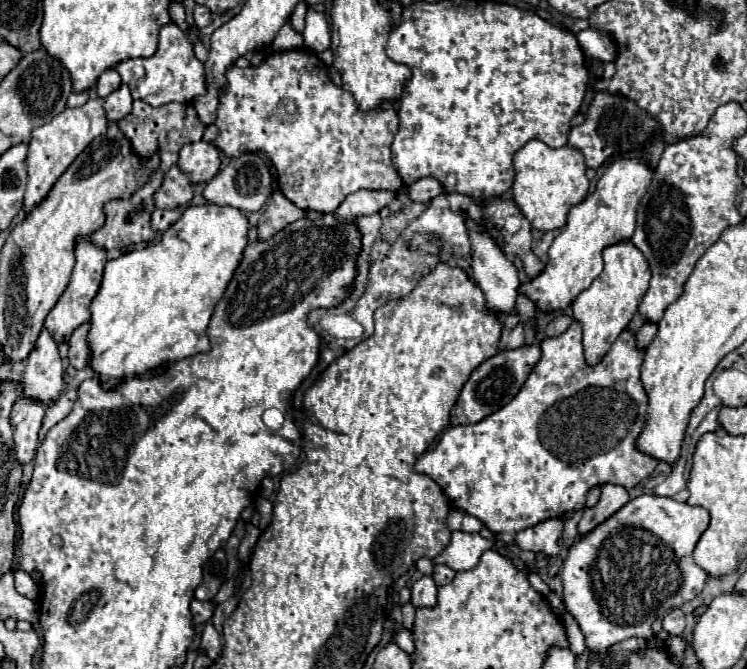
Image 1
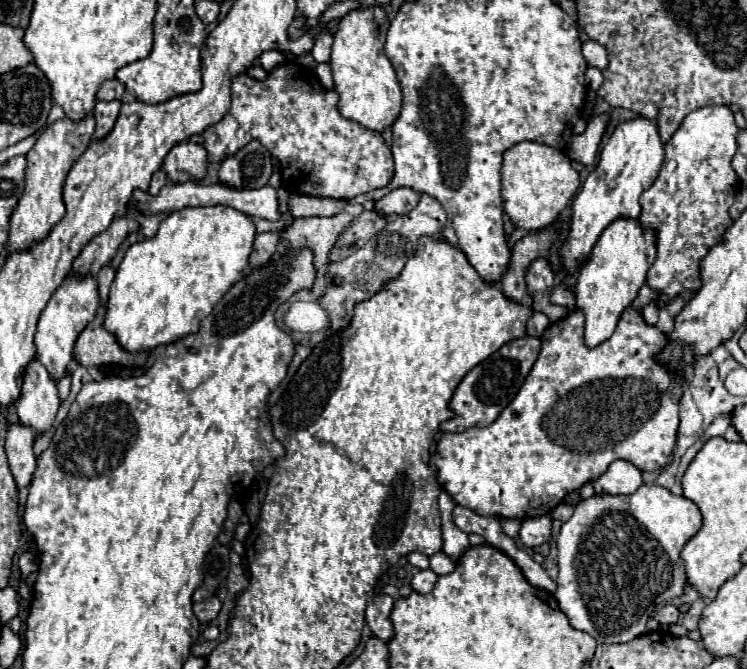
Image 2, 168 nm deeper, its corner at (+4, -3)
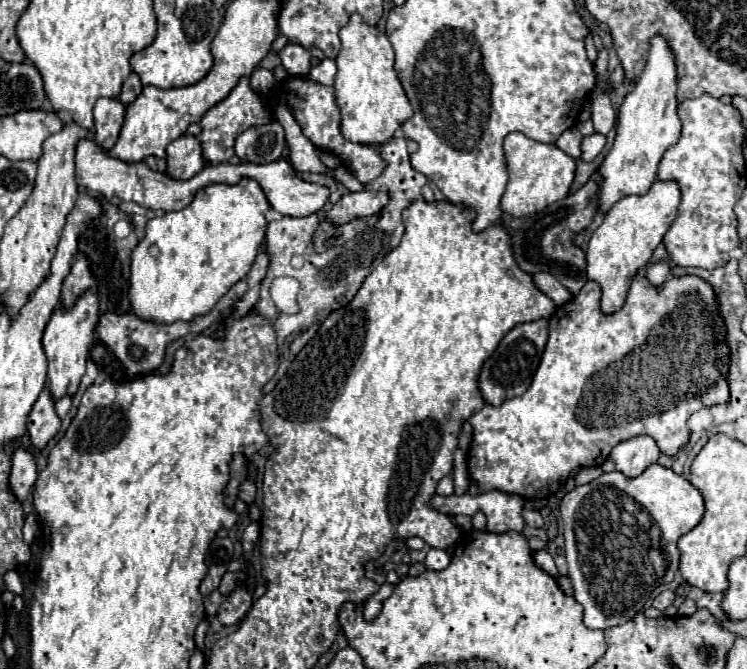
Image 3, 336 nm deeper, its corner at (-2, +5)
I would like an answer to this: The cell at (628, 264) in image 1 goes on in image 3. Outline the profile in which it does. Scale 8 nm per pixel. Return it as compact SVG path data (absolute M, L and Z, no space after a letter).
M656 179L646 195L626 195L618 199L606 213L604 223L594 231L588 243L588 279L602 287L602 311L614 313L622 307L630 283L638 269L648 265L652 251L662 241L680 205L680 189L676 181Z

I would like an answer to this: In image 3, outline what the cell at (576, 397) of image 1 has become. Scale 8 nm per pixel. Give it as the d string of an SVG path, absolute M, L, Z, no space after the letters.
M636 275L628 297L622 305L622 309L614 311L614 313L602 313L600 309L600 285L594 281L588 281L582 291L578 295L574 295L566 305L558 307L554 311L554 315L550 317L550 337L546 343L546 351L542 355L542 361L536 369L536 375L532 379L530 389L520 395L520 397L512 397L506 399L502 405L494 407L494 405L486 405L482 411L478 411L476 415L470 417L470 425L474 429L474 437L468 449L468 475L472 481L476 481L480 485L482 491L506 491L506 493L514 493L520 497L530 497L530 499L546 499L552 497L568 479L568 475L578 469L578 467L594 467L594 465L602 465L606 461L606 457L610 455L610 451L624 439L636 437L636 435L650 435L660 451L664 455L676 455L680 451L680 447L684 447L690 439L690 431L686 427L686 421L692 413L696 413L698 409L704 407L704 403L714 403L714 405L722 405L730 399L730 387L726 381L726 365L730 361L730 347L726 341L726 323L720 315L720 305L716 299L716 291L714 287L704 281L698 275L682 275L682 277L670 277L666 279L660 287L654 287L646 277Z

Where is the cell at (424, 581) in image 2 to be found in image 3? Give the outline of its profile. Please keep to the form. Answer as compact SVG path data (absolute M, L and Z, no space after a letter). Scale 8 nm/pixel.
M430 549L428 555L426 555L426 569L432 569L432 571L440 571L440 569L446 569L446 565L450 563L450 555L448 551L442 551L442 549Z

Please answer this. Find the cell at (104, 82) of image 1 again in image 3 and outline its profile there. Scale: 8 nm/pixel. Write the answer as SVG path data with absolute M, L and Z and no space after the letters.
M130 73L130 77L124 81L124 85L122 85L122 93L120 93L120 101L124 103L124 105L130 105L138 95L142 93L142 81L140 81L140 77L136 75L136 73Z

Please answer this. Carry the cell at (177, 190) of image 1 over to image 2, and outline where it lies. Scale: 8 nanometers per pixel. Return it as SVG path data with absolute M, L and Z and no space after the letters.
M160 169L160 171L156 171L154 175L152 175L152 183L150 183L150 189L148 189L148 193L152 195L152 197L156 197L156 193L160 193L160 189L166 185L166 181L168 181L168 177L166 177L166 173Z

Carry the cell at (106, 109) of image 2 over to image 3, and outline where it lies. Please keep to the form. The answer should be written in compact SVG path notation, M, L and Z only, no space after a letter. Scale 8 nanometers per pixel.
M98 99L94 107L96 143L108 153L116 141L124 123L124 105L118 99Z

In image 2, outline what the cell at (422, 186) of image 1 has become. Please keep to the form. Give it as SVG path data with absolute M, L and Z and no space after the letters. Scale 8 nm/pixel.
M394 189L384 199L376 201L376 211L384 215L404 215L412 211L420 201L420 191L414 189Z

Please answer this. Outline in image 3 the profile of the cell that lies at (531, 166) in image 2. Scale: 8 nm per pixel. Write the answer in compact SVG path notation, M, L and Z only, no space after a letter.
M508 133L504 139L506 167L508 167L508 185L502 195L500 207L504 213L514 217L526 217L530 213L538 213L548 205L564 199L574 181L576 161L566 155L556 145L546 145L526 137L524 133Z

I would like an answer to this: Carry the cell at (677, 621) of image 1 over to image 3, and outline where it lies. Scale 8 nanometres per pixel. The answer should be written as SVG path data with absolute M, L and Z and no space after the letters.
M662 591L654 601L652 601L652 605L656 607L656 609L660 609L660 611L664 611L668 605L672 605L672 601L674 601L674 597L676 597L676 593L674 591Z

